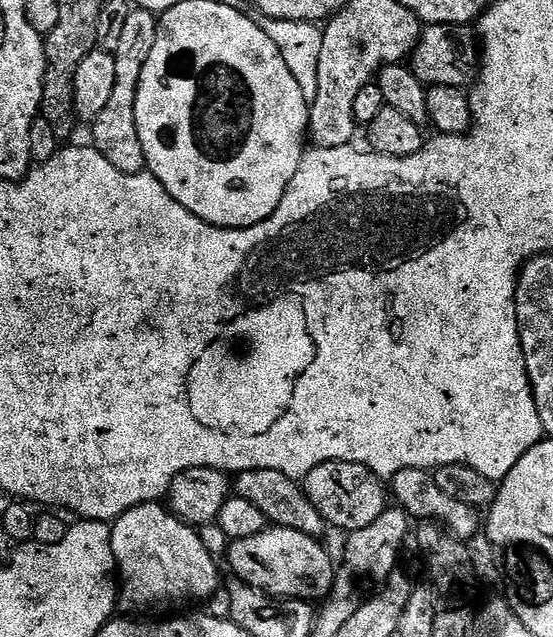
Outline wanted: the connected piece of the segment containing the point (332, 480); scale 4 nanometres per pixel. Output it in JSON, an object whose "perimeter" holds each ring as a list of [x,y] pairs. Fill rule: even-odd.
{"perimeter":[[[343,459],[316,465],[316,469],[312,469],[312,473],[305,477],[304,490],[308,501],[312,501],[316,509],[320,509],[327,524],[331,528],[339,527],[343,533],[364,529],[388,508],[388,491],[383,480],[372,474],[364,465],[345,463]]]}

